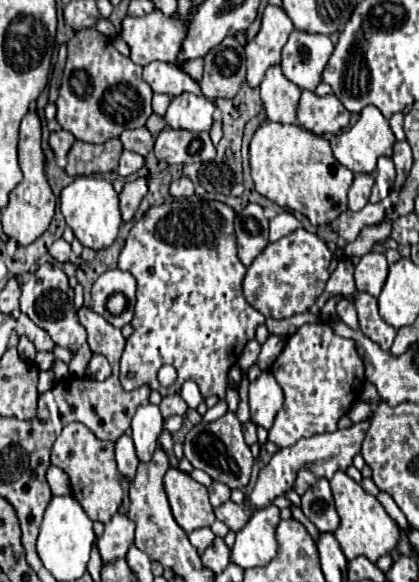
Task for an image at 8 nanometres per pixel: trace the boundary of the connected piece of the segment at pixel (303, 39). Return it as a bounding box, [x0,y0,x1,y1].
[282,30,334,90]

